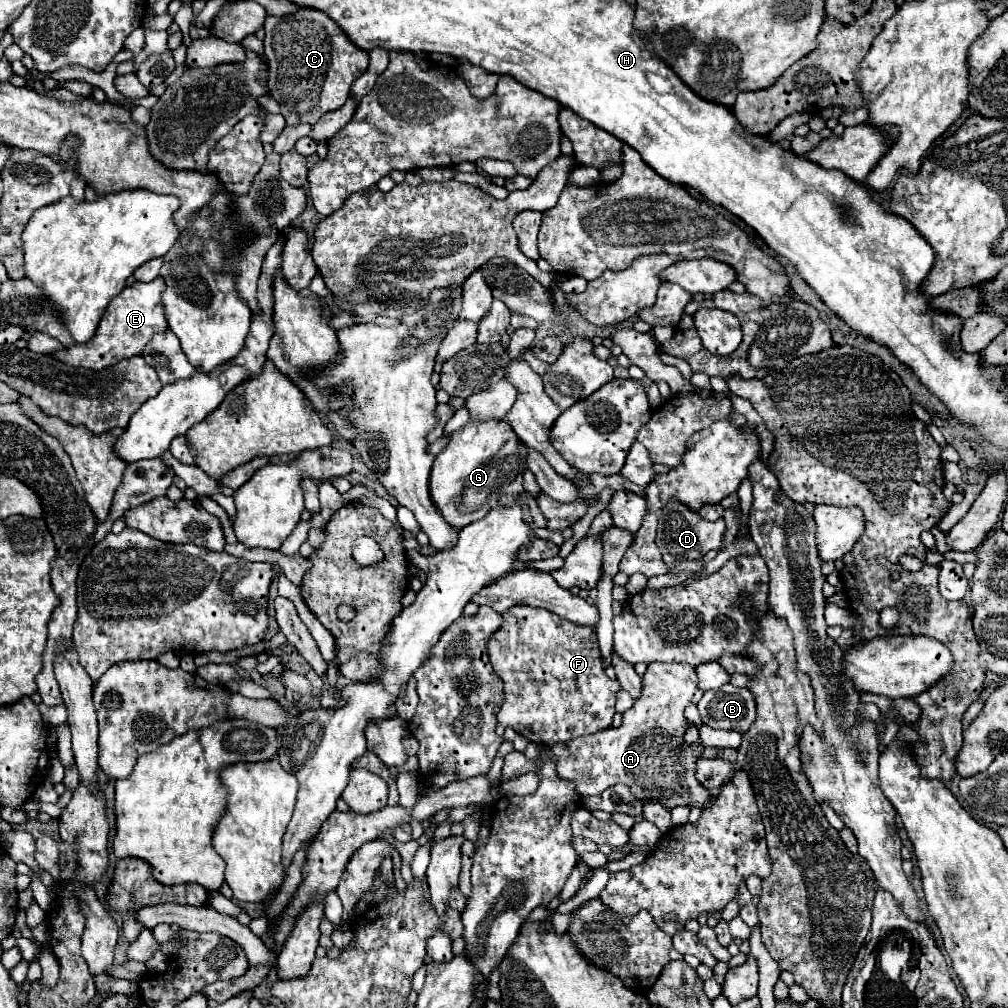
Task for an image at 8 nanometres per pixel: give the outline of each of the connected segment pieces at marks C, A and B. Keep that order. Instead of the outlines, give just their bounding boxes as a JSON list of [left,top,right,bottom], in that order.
[[263,8,369,126],[549,662,713,810],[697,684,755,732]]

